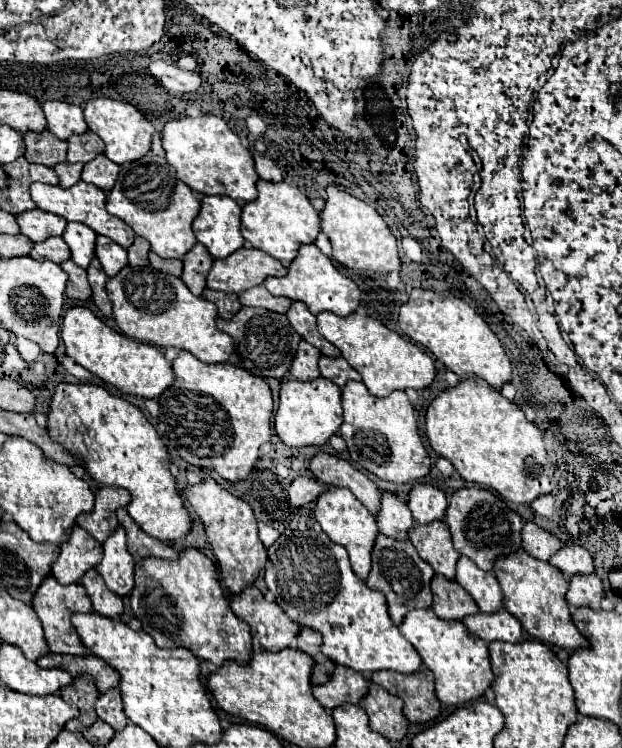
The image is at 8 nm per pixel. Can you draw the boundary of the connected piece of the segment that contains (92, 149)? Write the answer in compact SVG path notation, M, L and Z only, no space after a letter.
M94 132L68 138L68 162L90 162L104 152L104 142Z

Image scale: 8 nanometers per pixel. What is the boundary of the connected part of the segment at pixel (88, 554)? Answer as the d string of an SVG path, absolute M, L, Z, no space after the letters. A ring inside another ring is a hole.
M74 526L66 546L60 546L60 556L54 562L54 578L60 584L80 584L82 576L102 562L102 544L86 530Z

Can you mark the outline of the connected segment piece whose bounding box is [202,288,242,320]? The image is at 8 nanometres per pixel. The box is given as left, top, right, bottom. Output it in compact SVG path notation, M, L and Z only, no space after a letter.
M206 288L202 296L218 306L218 316L224 320L230 320L242 308L242 304L238 302L238 294L224 294L224 292L214 292Z

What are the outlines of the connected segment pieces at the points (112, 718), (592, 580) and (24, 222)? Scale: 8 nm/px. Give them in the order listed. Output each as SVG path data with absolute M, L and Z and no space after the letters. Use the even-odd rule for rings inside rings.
M118 688L110 690L106 694L100 694L100 698L96 702L96 714L106 724L110 724L116 732L128 724L128 718L124 714L124 706L122 706L122 696L120 696Z
M590 574L590 578L570 578L570 588L566 592L566 600L570 606L574 608L586 606L598 610L602 598L604 598L604 588L596 574Z
M28 210L16 216L20 224L20 232L28 236L32 242L44 242L50 236L62 236L66 230L66 220L56 214L46 214L44 210Z

